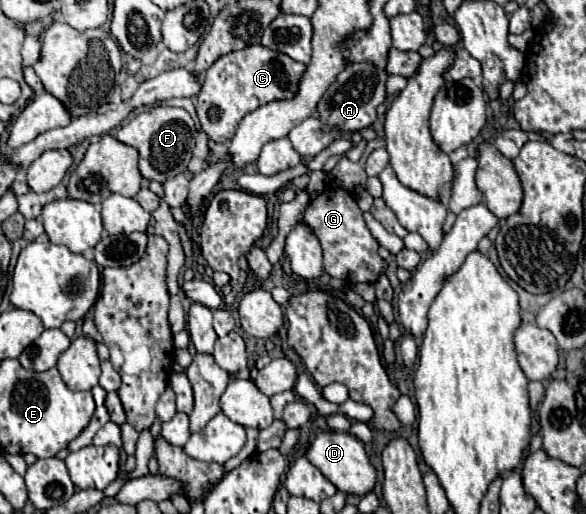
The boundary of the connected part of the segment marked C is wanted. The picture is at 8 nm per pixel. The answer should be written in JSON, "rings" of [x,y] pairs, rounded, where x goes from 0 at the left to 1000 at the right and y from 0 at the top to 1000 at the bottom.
{"rings":[[[423,88],[413,99],[379,107],[352,138],[348,165],[338,185],[334,216],[345,251],[355,259],[362,274],[389,278],[399,267],[406,239],[416,232],[416,224],[461,196],[498,193],[509,181],[509,165],[519,138],[522,138],[519,123],[509,123],[491,107],[464,99],[451,88]]]}

